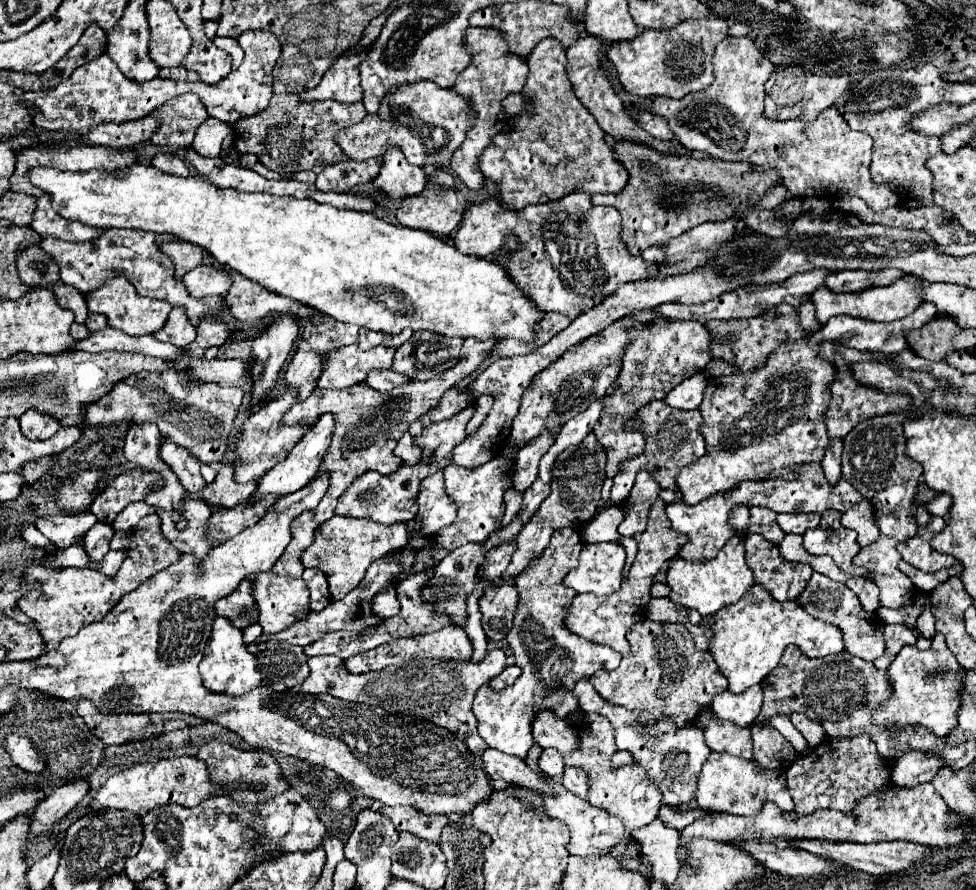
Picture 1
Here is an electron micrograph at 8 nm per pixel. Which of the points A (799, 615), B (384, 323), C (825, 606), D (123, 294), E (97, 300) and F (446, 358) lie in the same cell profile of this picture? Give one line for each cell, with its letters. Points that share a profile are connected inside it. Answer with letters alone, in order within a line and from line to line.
A
B
C
D E
F

